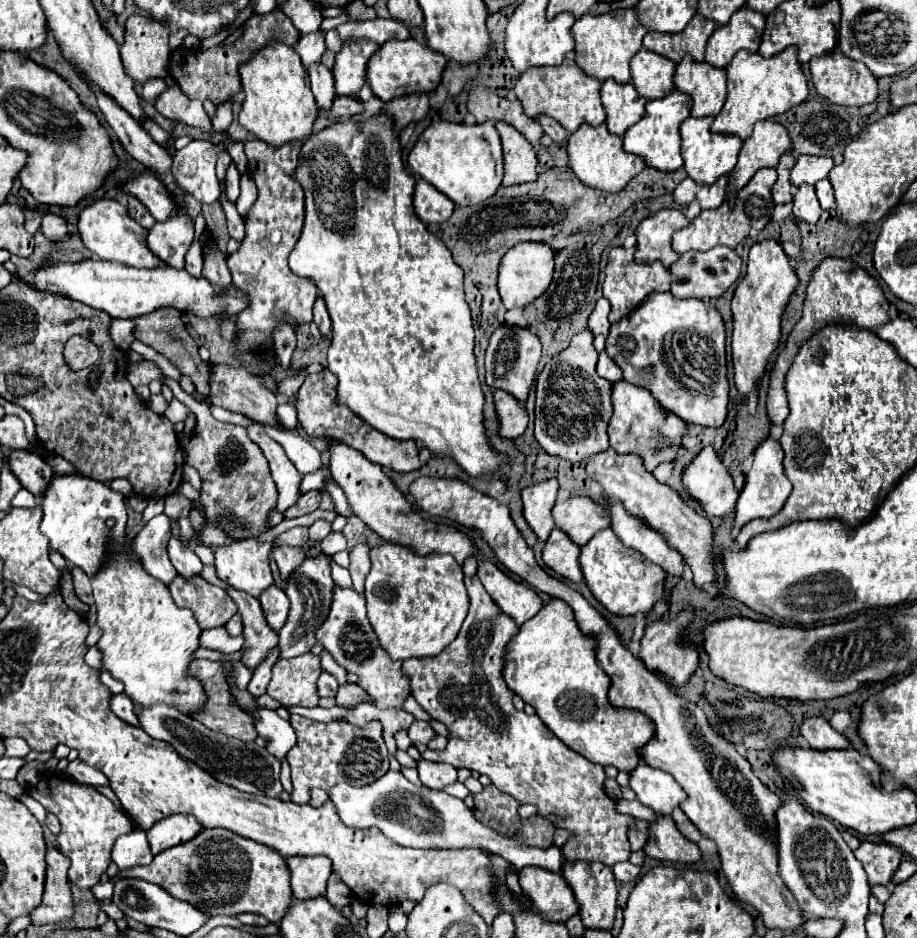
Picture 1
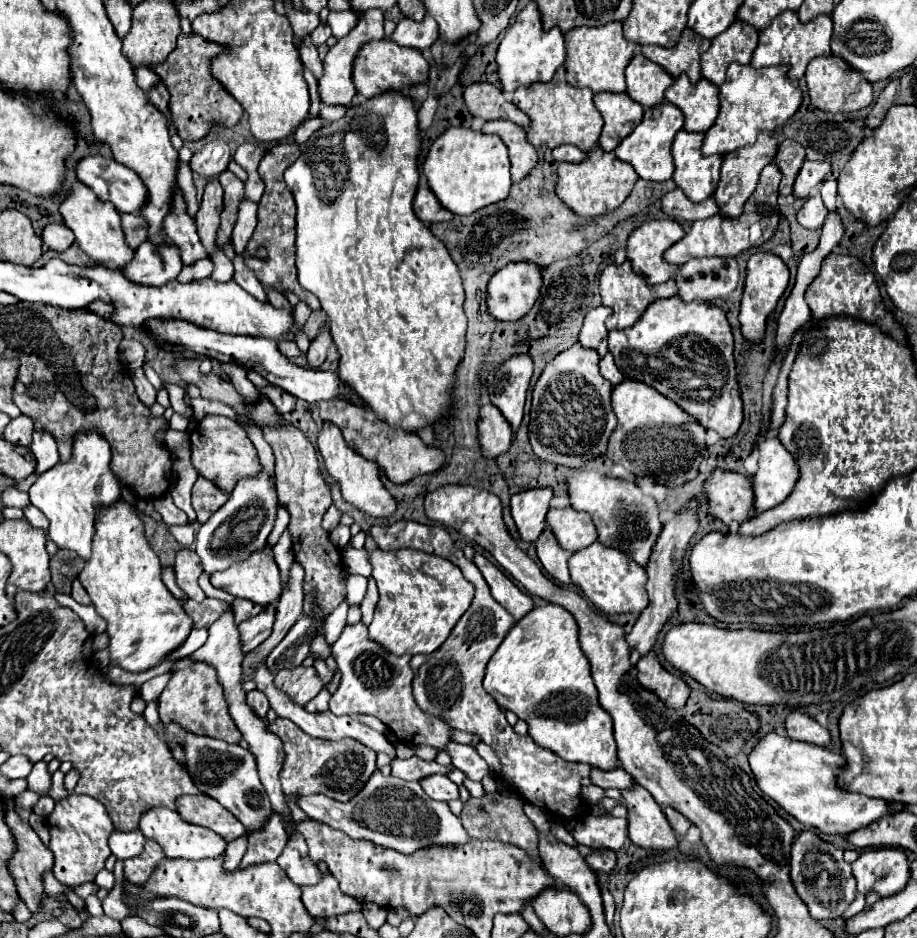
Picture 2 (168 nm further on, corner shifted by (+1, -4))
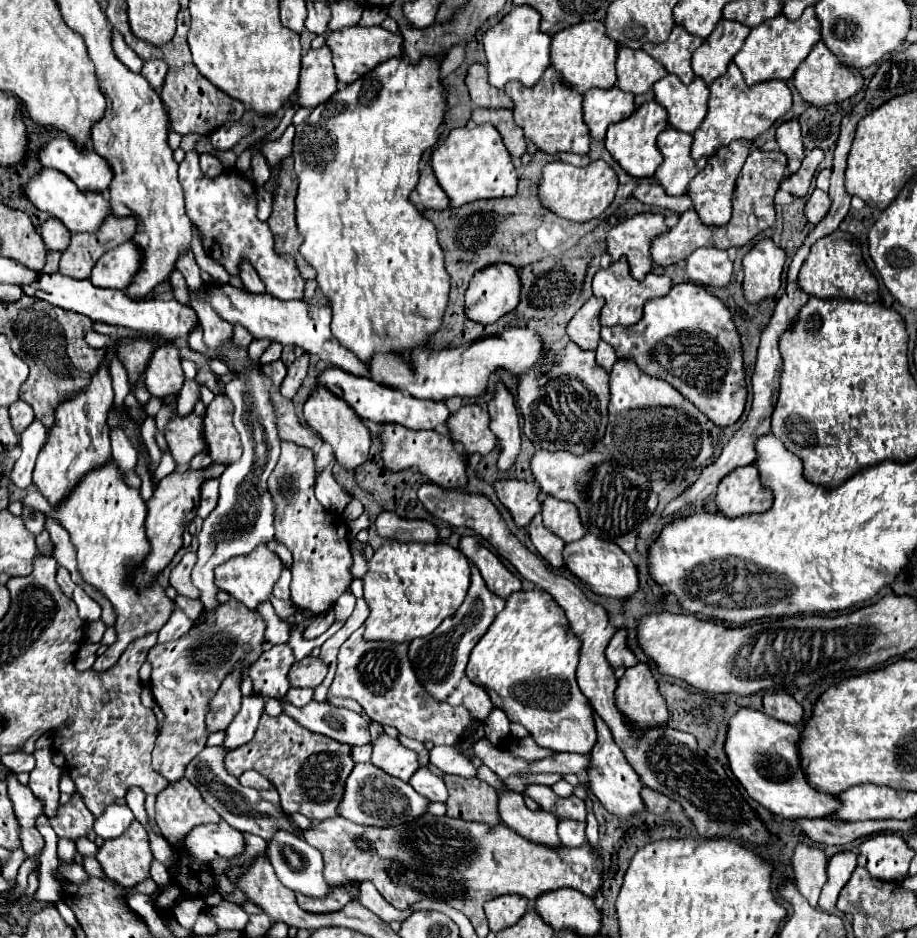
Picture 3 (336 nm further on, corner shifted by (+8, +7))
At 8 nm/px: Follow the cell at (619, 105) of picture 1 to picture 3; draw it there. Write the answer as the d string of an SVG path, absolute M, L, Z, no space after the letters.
M617 87L591 89L583 95L583 115L593 139L605 139L605 131L611 123L627 119L635 111L633 95Z

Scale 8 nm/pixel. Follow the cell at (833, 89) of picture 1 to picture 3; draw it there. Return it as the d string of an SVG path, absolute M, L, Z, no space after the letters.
M819 41L811 53L807 55L807 59L797 67L795 75L793 75L793 83L795 89L799 91L799 95L813 107L825 107L829 103L841 103L853 95L859 93L859 89L863 87L863 79L861 75L857 75L855 71L851 71L849 67L841 65L837 61L837 57L833 57L833 53L825 47L823 41Z

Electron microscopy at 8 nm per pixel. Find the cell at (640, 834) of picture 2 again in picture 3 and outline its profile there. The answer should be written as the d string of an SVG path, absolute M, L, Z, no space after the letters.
M595 713L595 729L597 729L597 743L591 749L589 769L587 769L587 785L589 785L589 791L601 801L601 805L609 813L613 813L617 817L635 815L641 809L645 809L645 805L641 801L641 787L643 785L641 785L637 773L627 763L621 747L613 741L613 735L611 735L609 727L605 725L605 721L601 721L601 717L597 713Z

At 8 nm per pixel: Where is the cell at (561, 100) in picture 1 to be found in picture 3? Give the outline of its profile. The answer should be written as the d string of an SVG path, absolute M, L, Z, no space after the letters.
M549 67L535 87L523 87L519 81L505 85L505 93L513 101L513 113L519 127L523 127L525 137L537 145L539 151L557 155L561 151L587 155L589 153L589 129L583 121L583 95L565 85L557 73Z

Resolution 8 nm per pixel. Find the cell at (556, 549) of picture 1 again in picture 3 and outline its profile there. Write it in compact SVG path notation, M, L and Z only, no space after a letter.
M535 515L533 521L529 523L529 537L535 545L535 549L539 551L539 555L555 569L559 569L563 565L563 557L561 551L565 547L565 541L557 535L553 535L549 529L543 527L541 523L541 515Z

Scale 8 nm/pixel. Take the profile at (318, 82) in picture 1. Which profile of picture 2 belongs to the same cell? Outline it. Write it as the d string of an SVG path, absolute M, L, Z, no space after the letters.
M306 38L304 44L300 46L300 58L302 58L304 66L314 74L314 78L318 78L322 72L322 60L318 58L316 48L310 44L310 38Z

